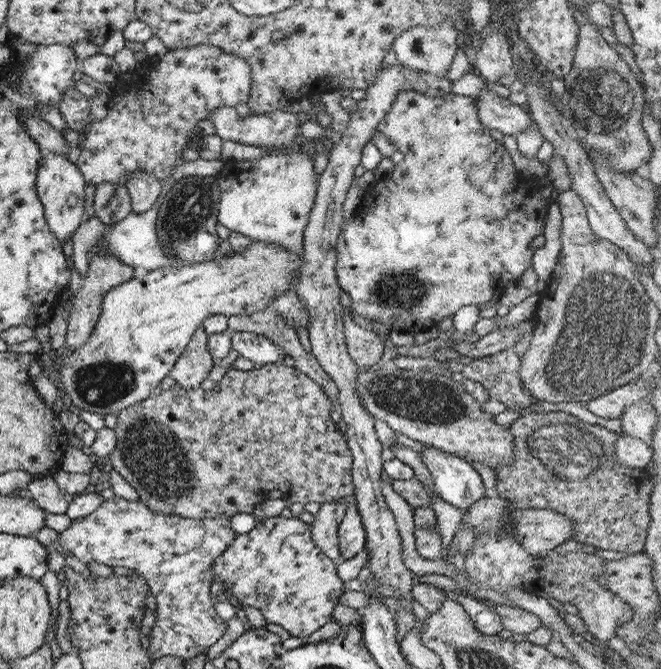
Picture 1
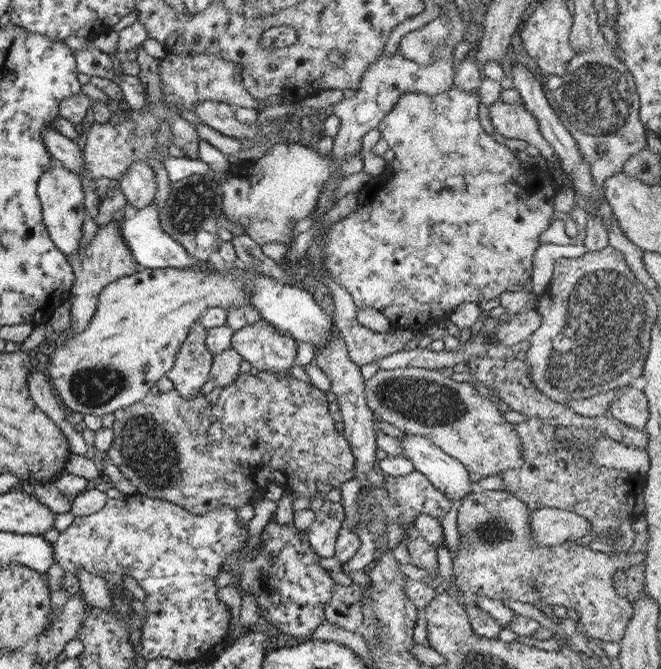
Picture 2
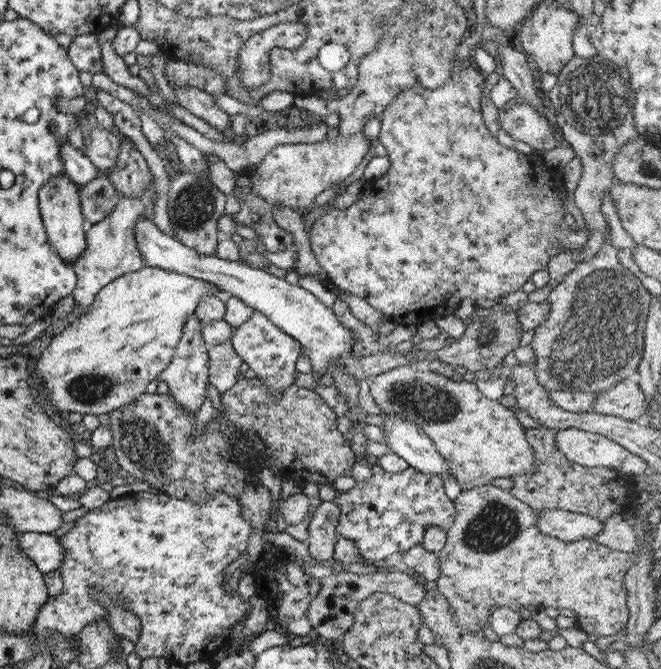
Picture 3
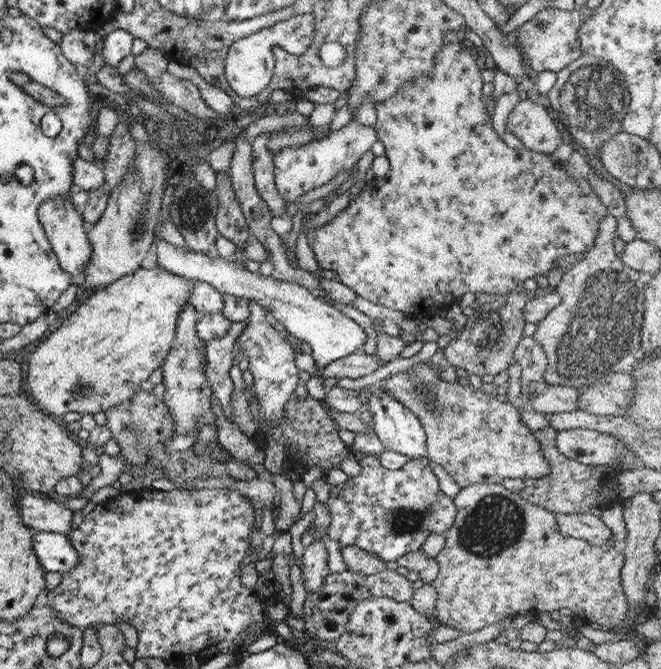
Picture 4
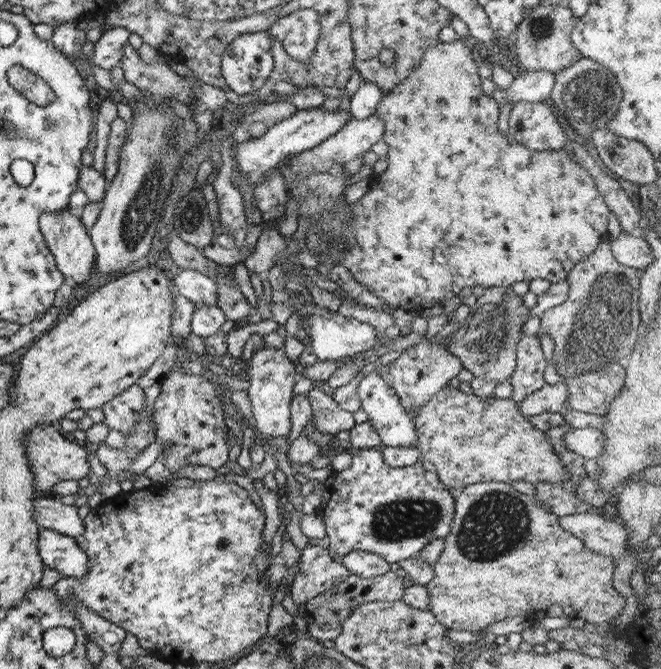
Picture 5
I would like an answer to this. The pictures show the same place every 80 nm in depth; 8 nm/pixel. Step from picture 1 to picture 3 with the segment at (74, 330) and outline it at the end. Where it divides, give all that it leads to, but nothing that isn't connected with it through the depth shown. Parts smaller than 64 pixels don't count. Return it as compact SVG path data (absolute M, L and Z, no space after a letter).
M150 180L145 193L135 199L129 199L118 194L117 205L115 205L115 209L111 211L111 214L105 217L103 221L93 223L93 226L85 232L85 249L82 252L83 254L73 262L72 266L76 283L70 293L79 310L88 310L97 292L106 284L116 280L119 276L136 272L143 267L133 234L135 234L135 222L137 220L151 219L153 208L152 184L153 181Z

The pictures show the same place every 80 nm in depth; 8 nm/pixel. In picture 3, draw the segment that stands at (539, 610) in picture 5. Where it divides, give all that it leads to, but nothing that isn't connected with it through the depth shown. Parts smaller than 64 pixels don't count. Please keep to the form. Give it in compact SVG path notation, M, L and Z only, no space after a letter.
M490 483L475 486L474 488L466 489L465 491L461 490L460 494L453 502L455 516L452 523L445 530L446 541L443 548L436 553L438 556L438 567L440 568L439 576L430 585L448 600L449 606L452 608L452 619L458 627L463 627L468 631L478 632L479 628L485 623L488 623L488 616L490 615L490 608L492 606L512 608L514 611L517 611L519 606L536 606L540 610L552 606L557 610L561 610L561 608L572 610L575 613L580 628L585 631L586 634L593 634L593 636L597 636L604 642L621 635L621 632L628 621L626 590L624 589L623 577L625 576L625 571L639 559L639 556L635 554L635 552L614 551L597 544L597 542L591 539L563 542L551 536L547 536L546 534L541 534L536 527L536 518L538 517L537 510L527 506L522 500L515 499L509 491L495 488L495 486L490 485Z

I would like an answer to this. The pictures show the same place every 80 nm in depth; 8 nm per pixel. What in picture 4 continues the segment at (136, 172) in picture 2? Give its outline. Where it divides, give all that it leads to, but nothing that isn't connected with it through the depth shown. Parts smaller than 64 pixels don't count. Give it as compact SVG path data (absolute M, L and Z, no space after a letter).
M118 124L108 137L108 149L102 164L105 186L109 189L123 180L128 164L132 162L135 151L135 141L126 131L123 124Z

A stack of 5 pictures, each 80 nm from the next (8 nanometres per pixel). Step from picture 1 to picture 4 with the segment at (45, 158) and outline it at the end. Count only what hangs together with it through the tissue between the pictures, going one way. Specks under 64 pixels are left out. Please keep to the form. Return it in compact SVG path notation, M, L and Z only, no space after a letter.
M57 196L51 200L43 200L43 203L39 204L39 208L37 208L36 216L59 268L63 272L67 272L67 275L73 280L79 280L81 272L83 272L83 268L91 256L91 245L89 245L87 236L83 231L84 222L71 206L69 196L63 196L63 198Z

